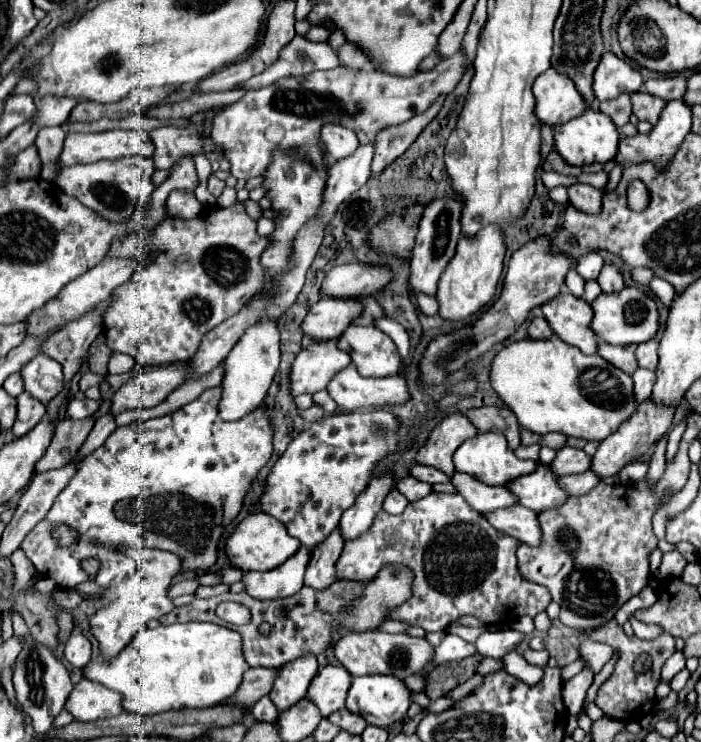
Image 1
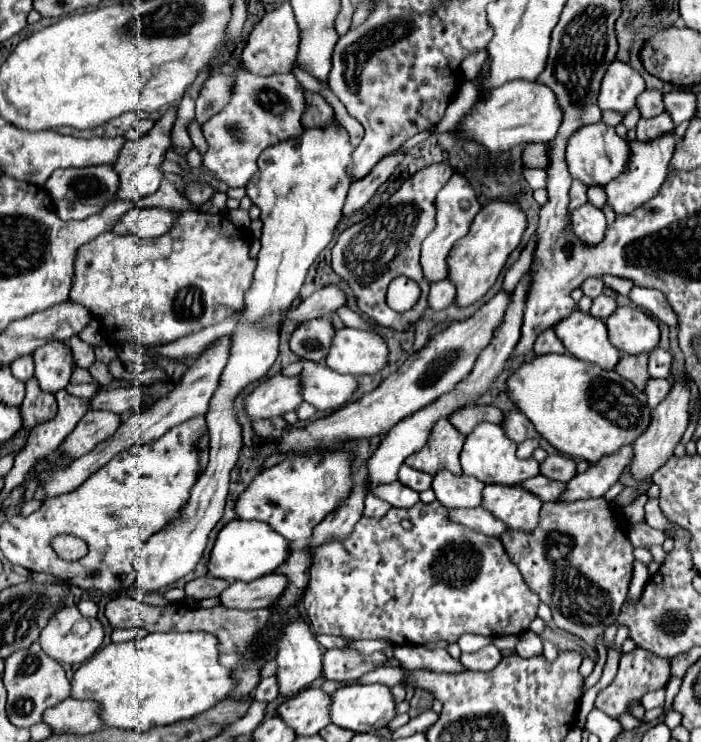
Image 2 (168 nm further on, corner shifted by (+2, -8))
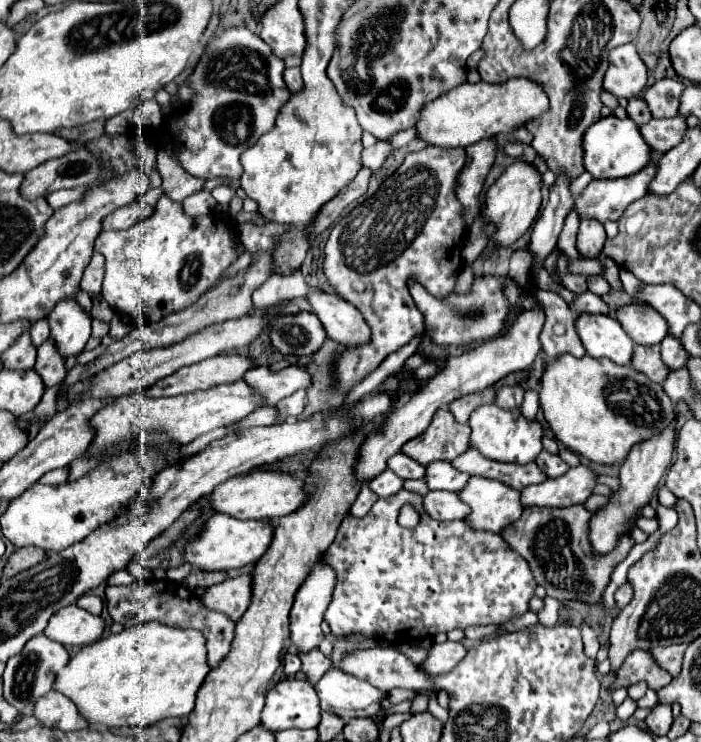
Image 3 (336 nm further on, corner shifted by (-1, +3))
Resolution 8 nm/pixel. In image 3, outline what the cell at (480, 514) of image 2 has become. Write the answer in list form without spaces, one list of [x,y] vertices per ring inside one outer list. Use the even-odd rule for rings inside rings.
[[[428,491],[424,495],[424,511],[432,519],[440,521],[454,521],[464,519],[468,515],[468,505],[464,505],[458,497],[458,493],[448,491]]]

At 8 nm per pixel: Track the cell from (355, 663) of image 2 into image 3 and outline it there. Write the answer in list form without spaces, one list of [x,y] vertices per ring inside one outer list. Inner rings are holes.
[[[312,649],[312,653],[300,653],[300,661],[302,661],[302,667],[300,671],[308,677],[308,683],[316,683],[332,665],[330,657],[322,655],[318,649]]]

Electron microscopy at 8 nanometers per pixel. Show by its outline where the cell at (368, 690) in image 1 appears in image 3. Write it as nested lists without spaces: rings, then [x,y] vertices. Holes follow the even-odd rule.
[[[328,669],[324,677],[314,685],[322,711],[334,713],[342,719],[360,717],[360,711],[372,703],[380,703],[384,697],[382,691],[378,691],[368,681],[356,679],[354,675],[348,675],[340,669]]]

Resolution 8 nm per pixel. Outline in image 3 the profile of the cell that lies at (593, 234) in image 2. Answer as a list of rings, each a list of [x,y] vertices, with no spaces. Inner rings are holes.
[[[594,219],[580,221],[576,247],[578,247],[578,253],[580,253],[582,259],[600,257],[604,241],[606,241],[606,231],[604,231],[604,227],[598,221],[594,221]]]

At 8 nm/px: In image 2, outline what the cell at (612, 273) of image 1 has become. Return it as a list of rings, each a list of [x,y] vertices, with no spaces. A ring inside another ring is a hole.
[[[601,294],[601,296],[597,296],[597,298],[593,300],[593,306],[591,306],[589,314],[591,314],[591,316],[595,316],[595,318],[605,320],[605,318],[615,310],[615,308],[617,308],[617,302],[615,302],[611,296]]]

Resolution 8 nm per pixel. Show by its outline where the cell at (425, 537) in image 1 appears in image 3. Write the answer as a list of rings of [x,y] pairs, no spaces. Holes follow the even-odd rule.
[[[400,489],[400,493],[392,497],[378,499],[362,519],[346,515],[338,527],[336,539],[328,547],[328,557],[324,553],[324,559],[328,559],[338,575],[332,601],[324,613],[324,619],[336,637],[360,633],[368,639],[386,643],[412,643],[436,633],[448,633],[456,627],[498,625],[522,615],[536,589],[528,563],[512,551],[500,535],[472,531],[464,521],[436,521],[424,513],[422,497],[406,489]],[[404,503],[410,503],[420,515],[420,523],[414,529],[400,527],[396,521]]]

